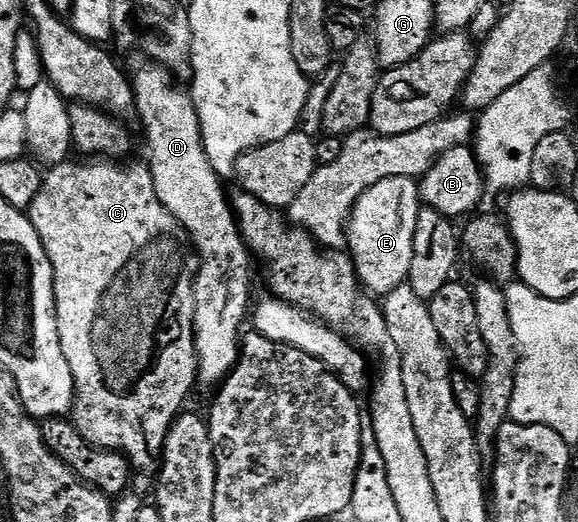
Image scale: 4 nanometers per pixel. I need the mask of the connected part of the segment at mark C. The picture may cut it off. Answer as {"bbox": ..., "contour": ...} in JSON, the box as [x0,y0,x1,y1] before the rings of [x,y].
{"bbox":[28,159,198,470],"contour":[[[67,159],[62,164],[47,168],[42,177],[42,186],[38,188],[28,216],[34,229],[40,235],[44,251],[50,260],[54,276],[54,318],[58,320],[58,346],[62,348],[62,357],[67,361],[74,381],[74,404],[72,423],[78,434],[89,445],[110,452],[119,452],[127,458],[135,469],[153,470],[156,465],[149,452],[152,445],[161,446],[162,438],[171,422],[178,416],[193,383],[196,383],[198,361],[194,347],[193,334],[190,332],[193,322],[192,298],[193,282],[191,274],[186,271],[186,241],[180,236],[178,220],[164,208],[154,195],[154,184],[147,166],[117,165],[114,159]]]}

